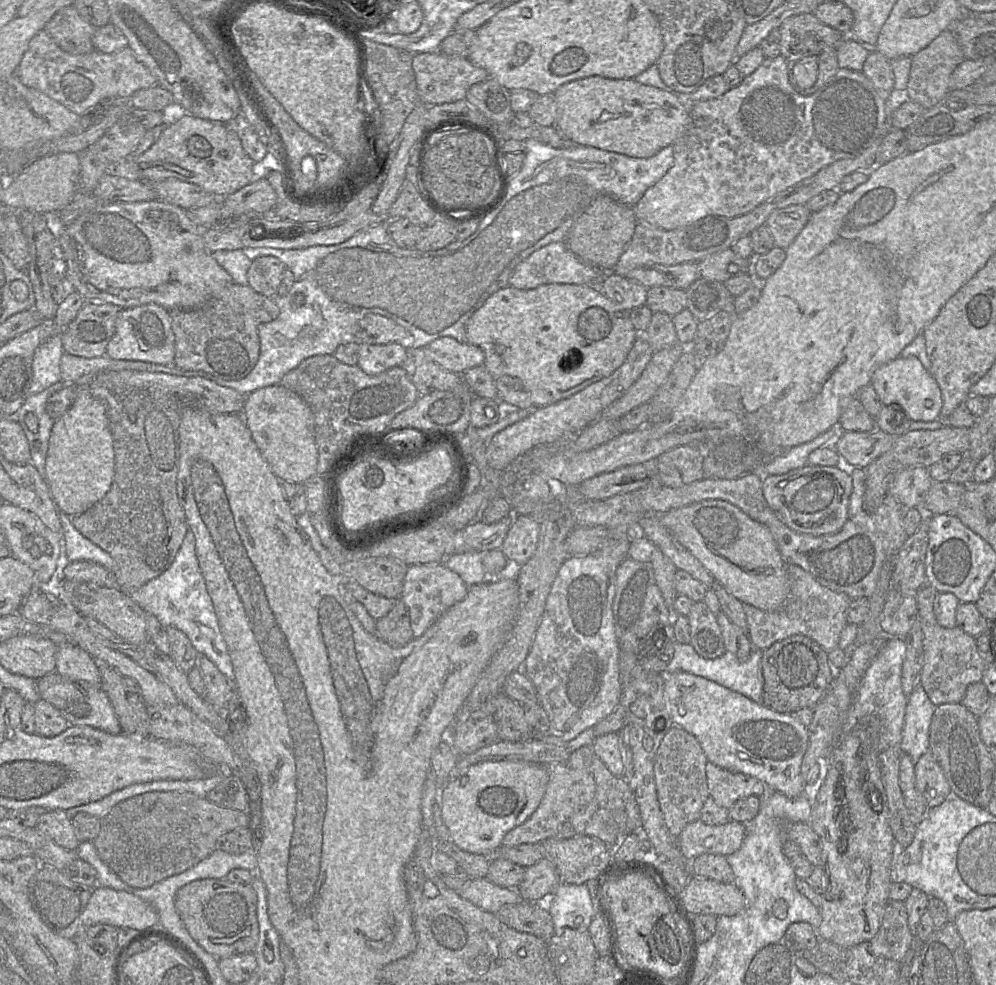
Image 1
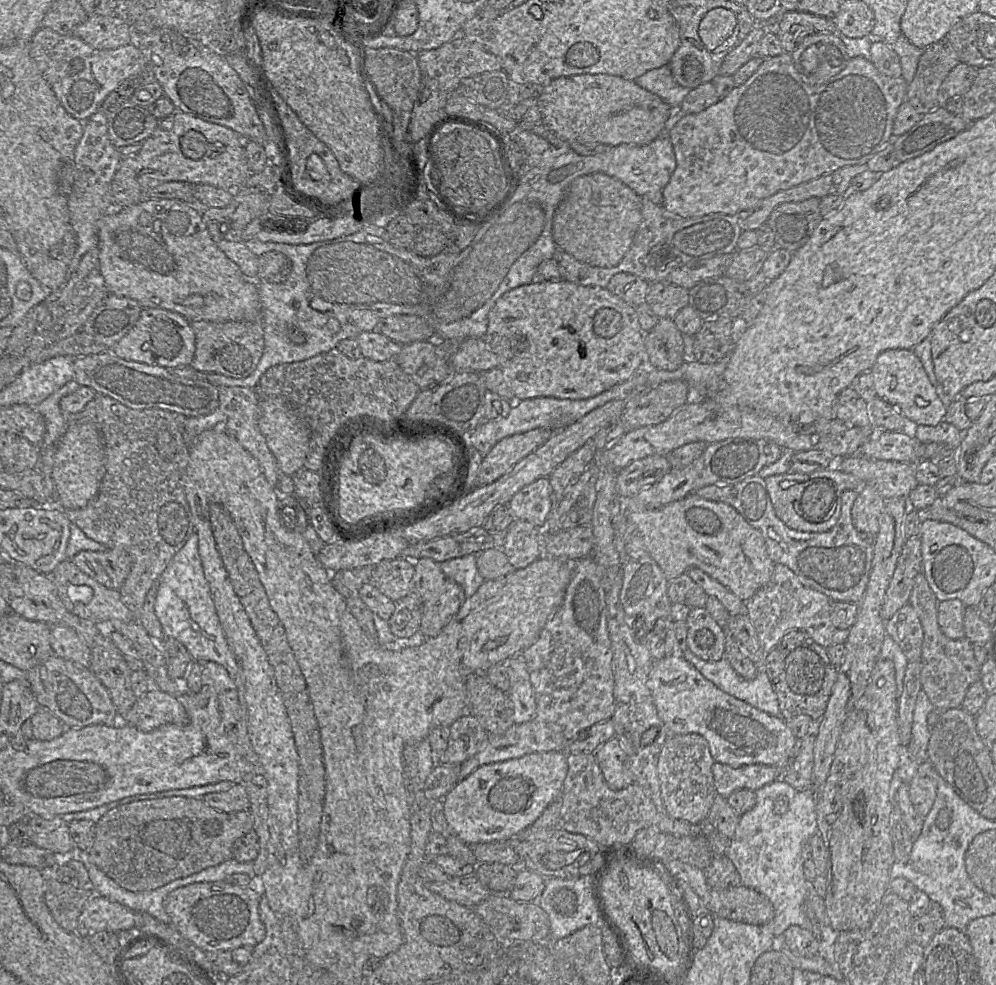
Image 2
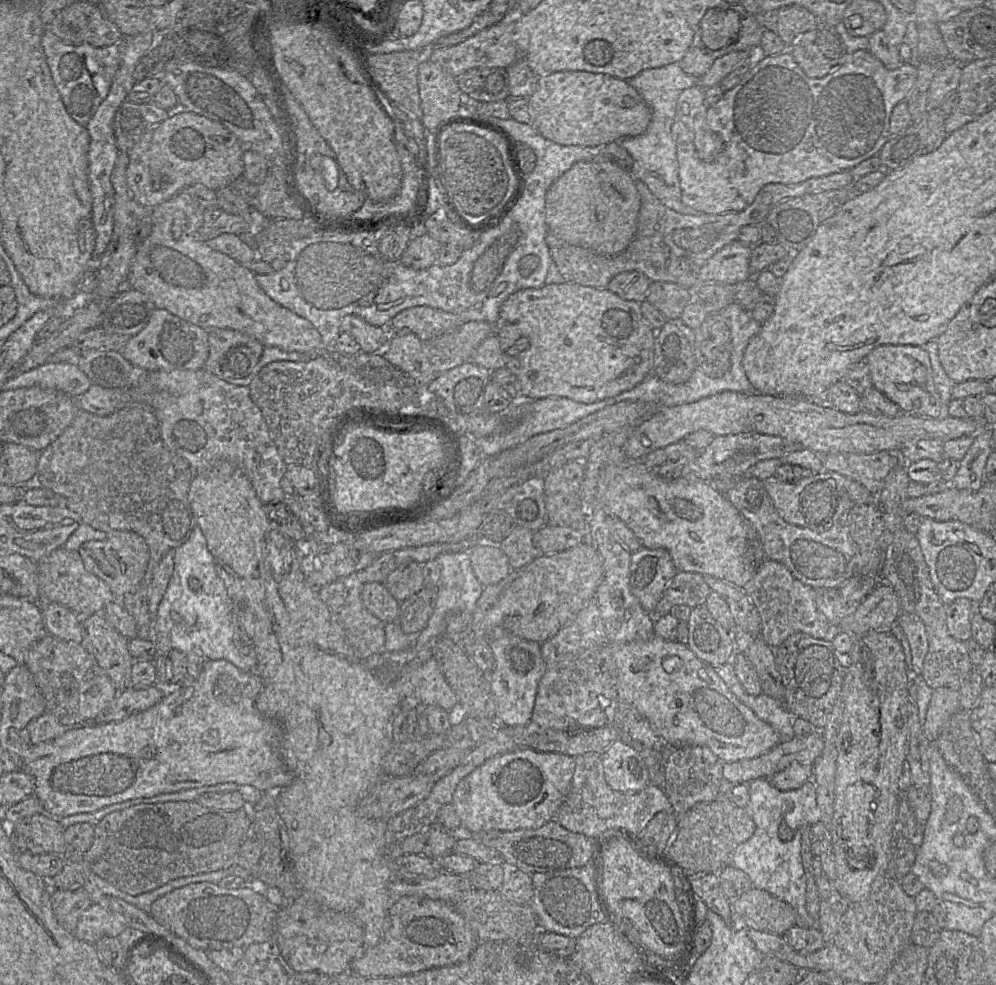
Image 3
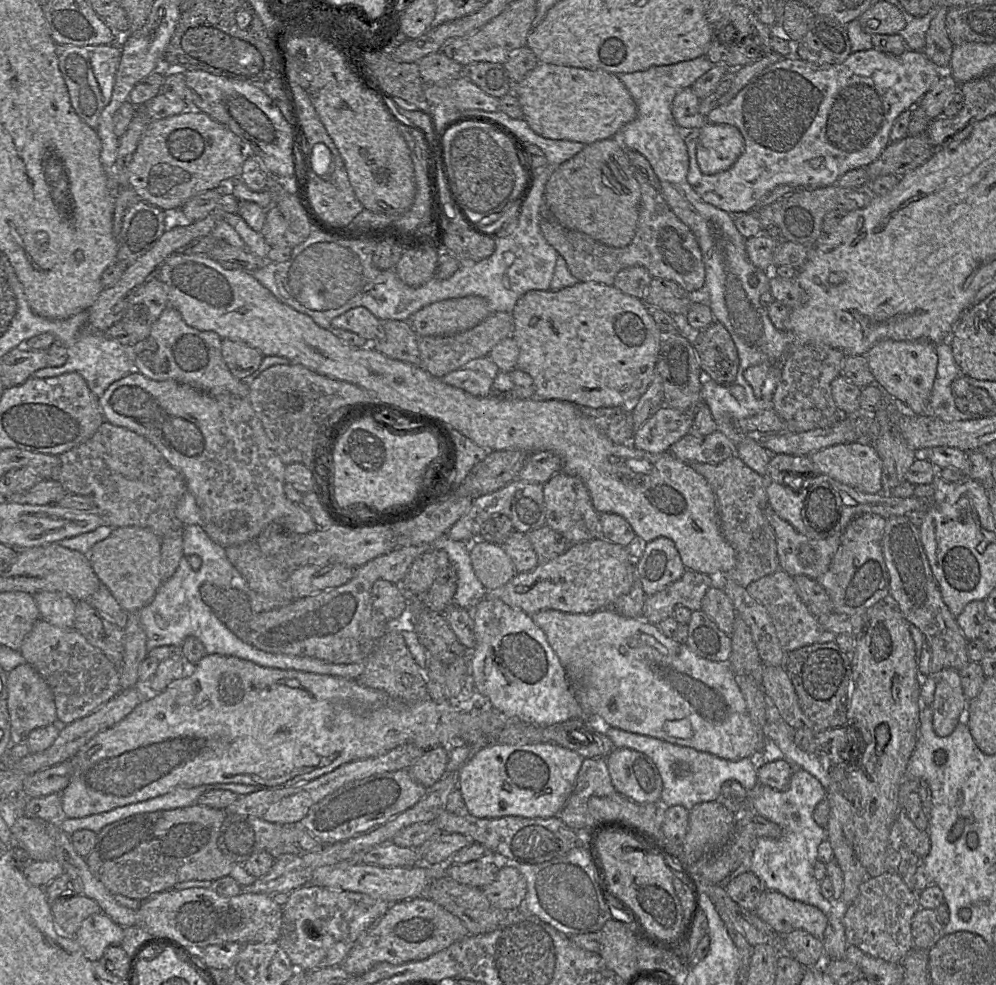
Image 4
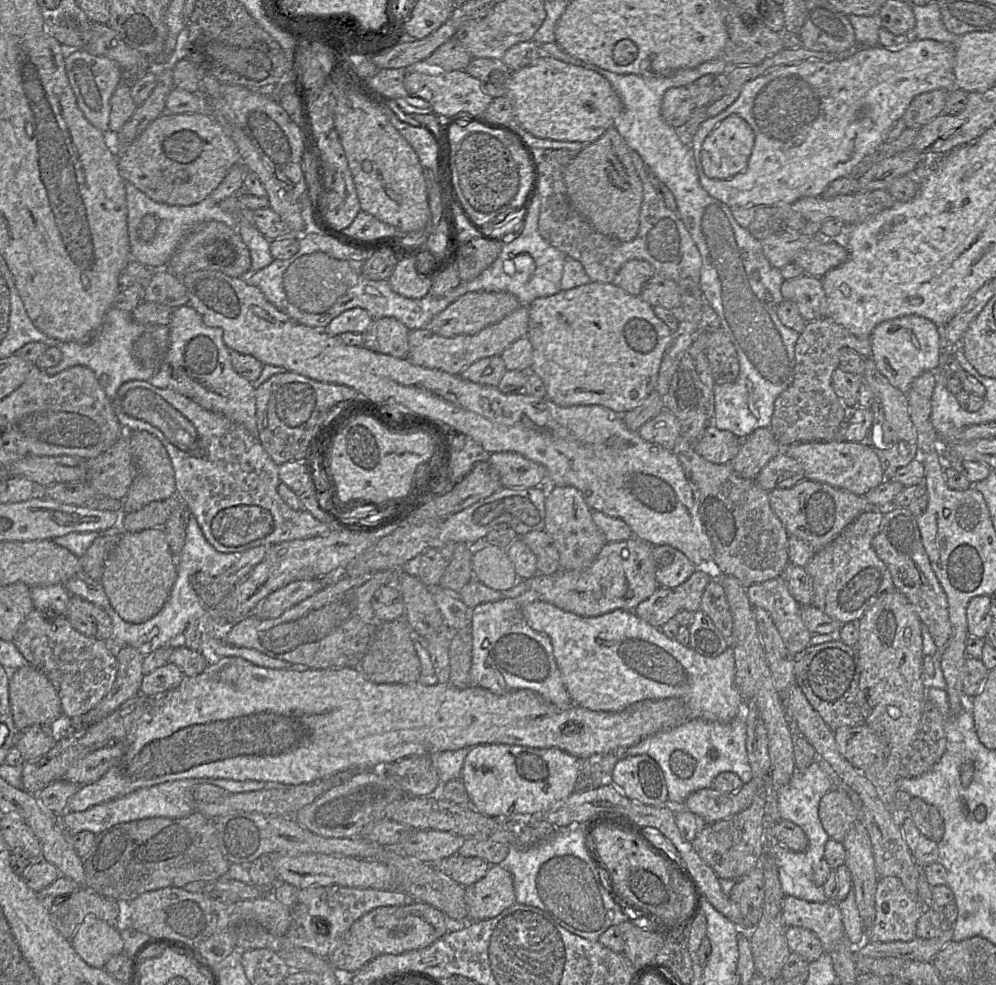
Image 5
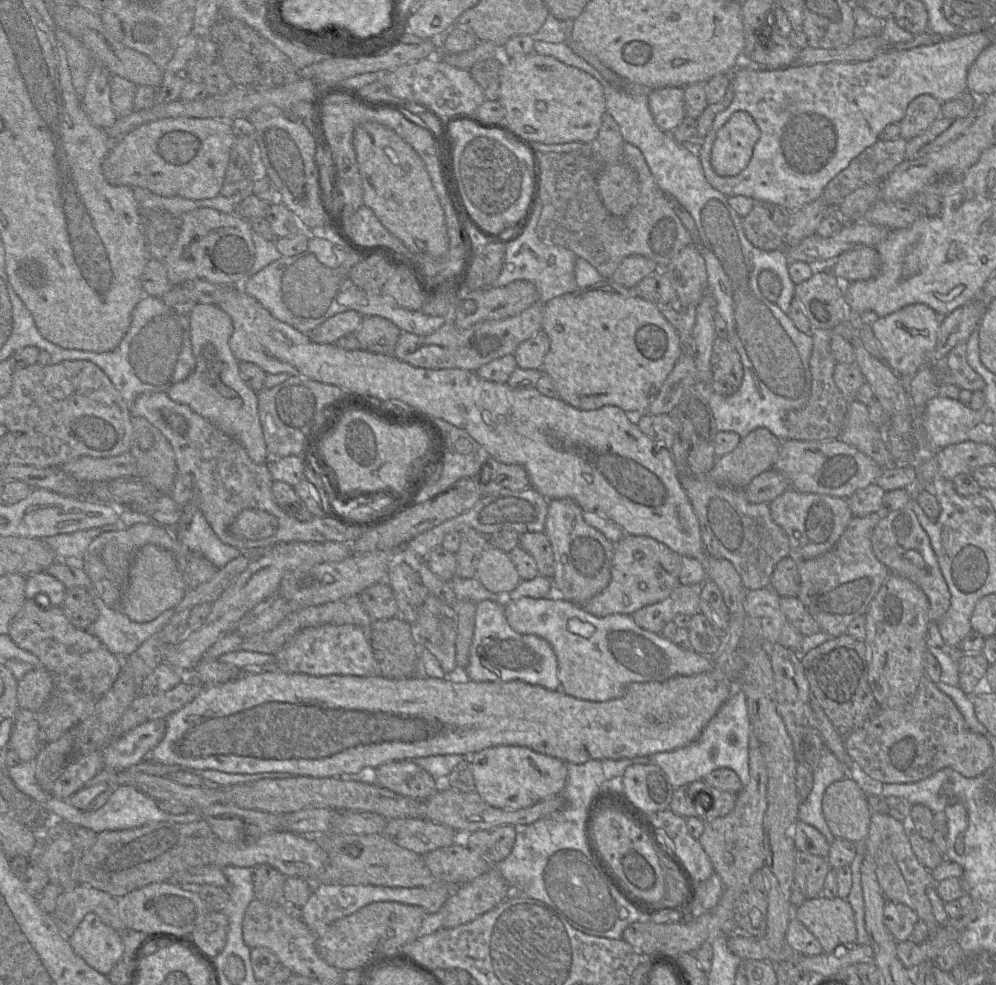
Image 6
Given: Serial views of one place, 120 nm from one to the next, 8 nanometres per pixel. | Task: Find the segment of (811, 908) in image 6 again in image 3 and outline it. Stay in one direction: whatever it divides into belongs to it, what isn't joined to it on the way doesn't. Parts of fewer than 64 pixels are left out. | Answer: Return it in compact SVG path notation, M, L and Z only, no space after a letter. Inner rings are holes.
M751 888L731 901L734 917L746 929L783 935L796 925L796 913L765 890Z

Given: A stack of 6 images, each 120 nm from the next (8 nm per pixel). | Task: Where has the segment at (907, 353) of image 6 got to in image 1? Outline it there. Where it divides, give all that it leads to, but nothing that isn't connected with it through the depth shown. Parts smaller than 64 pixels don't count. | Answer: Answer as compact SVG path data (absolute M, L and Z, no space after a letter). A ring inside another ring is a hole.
M899 356L881 365L874 371L870 384L883 405L899 405L911 421L931 422L940 418L943 406L941 389L930 372L914 356Z

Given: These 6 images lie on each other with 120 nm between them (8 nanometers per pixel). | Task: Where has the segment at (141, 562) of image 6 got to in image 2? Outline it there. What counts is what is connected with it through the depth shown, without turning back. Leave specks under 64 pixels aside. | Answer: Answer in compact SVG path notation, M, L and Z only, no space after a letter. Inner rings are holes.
M124 549L83 550L70 560L97 582L116 590L120 589L131 570L131 556Z

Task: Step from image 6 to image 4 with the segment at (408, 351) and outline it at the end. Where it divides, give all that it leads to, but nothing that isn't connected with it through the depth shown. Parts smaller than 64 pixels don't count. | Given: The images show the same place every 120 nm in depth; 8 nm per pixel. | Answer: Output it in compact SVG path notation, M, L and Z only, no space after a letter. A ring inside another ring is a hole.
M494 312L474 328L447 336L418 337L421 367L431 376L441 379L460 369L468 362L489 355L500 341L512 335L513 318L511 313Z

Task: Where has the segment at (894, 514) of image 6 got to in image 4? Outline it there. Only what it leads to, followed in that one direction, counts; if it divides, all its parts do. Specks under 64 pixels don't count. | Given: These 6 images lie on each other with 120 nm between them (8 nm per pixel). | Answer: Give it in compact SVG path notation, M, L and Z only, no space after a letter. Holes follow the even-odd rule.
M906 515L886 519L882 553L889 573L889 595L893 603L903 617L923 633L929 645L929 675L946 668L961 671L970 662L967 655L968 641L942 599L920 539L919 528Z

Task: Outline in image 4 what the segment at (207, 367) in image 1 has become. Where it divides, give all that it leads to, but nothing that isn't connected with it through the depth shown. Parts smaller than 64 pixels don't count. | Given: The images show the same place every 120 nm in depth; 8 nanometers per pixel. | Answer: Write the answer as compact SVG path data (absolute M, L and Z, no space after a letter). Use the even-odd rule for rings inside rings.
M222 339L222 356L230 372L238 380L252 375L264 358L258 349L230 339Z

